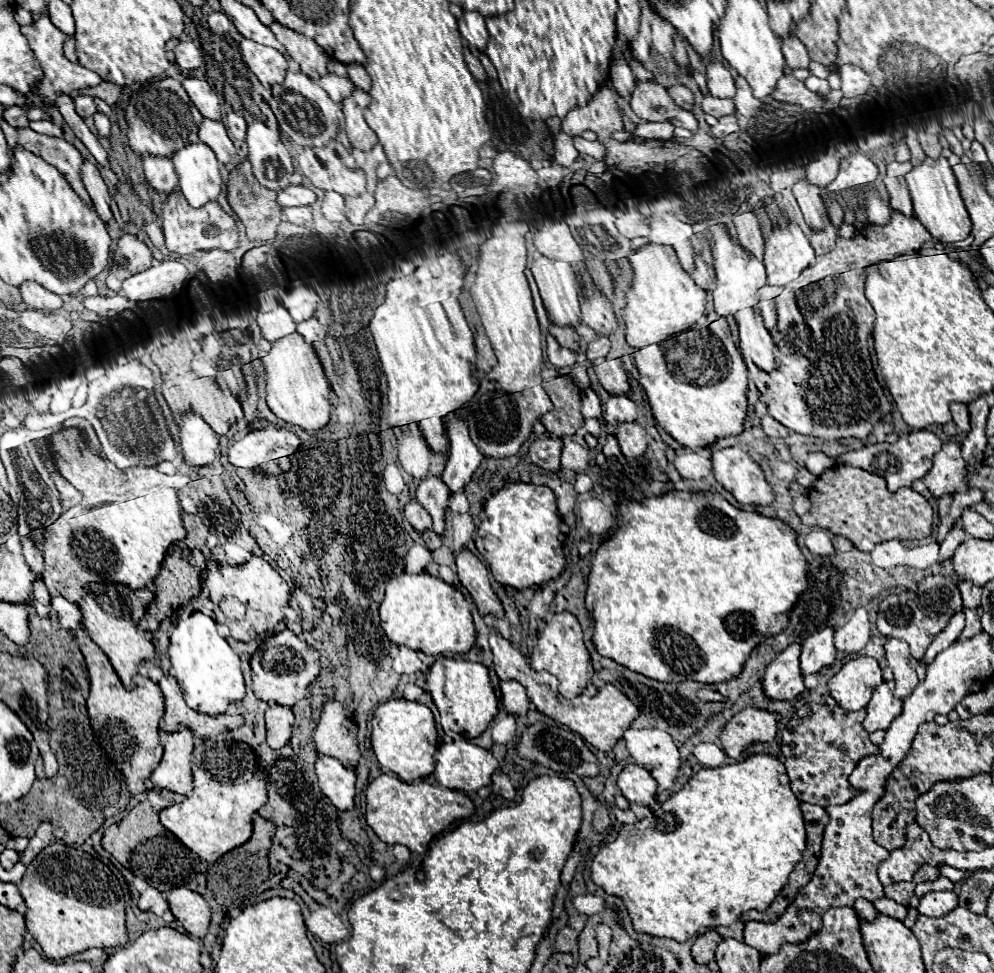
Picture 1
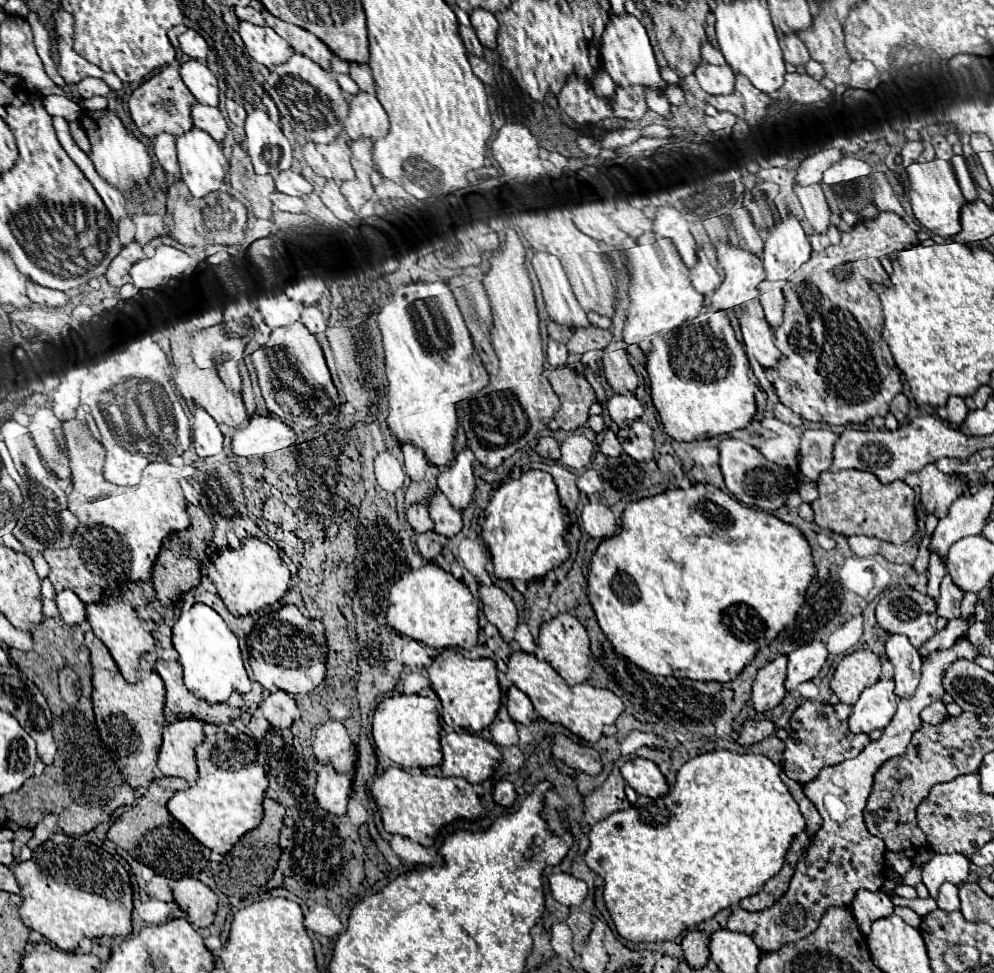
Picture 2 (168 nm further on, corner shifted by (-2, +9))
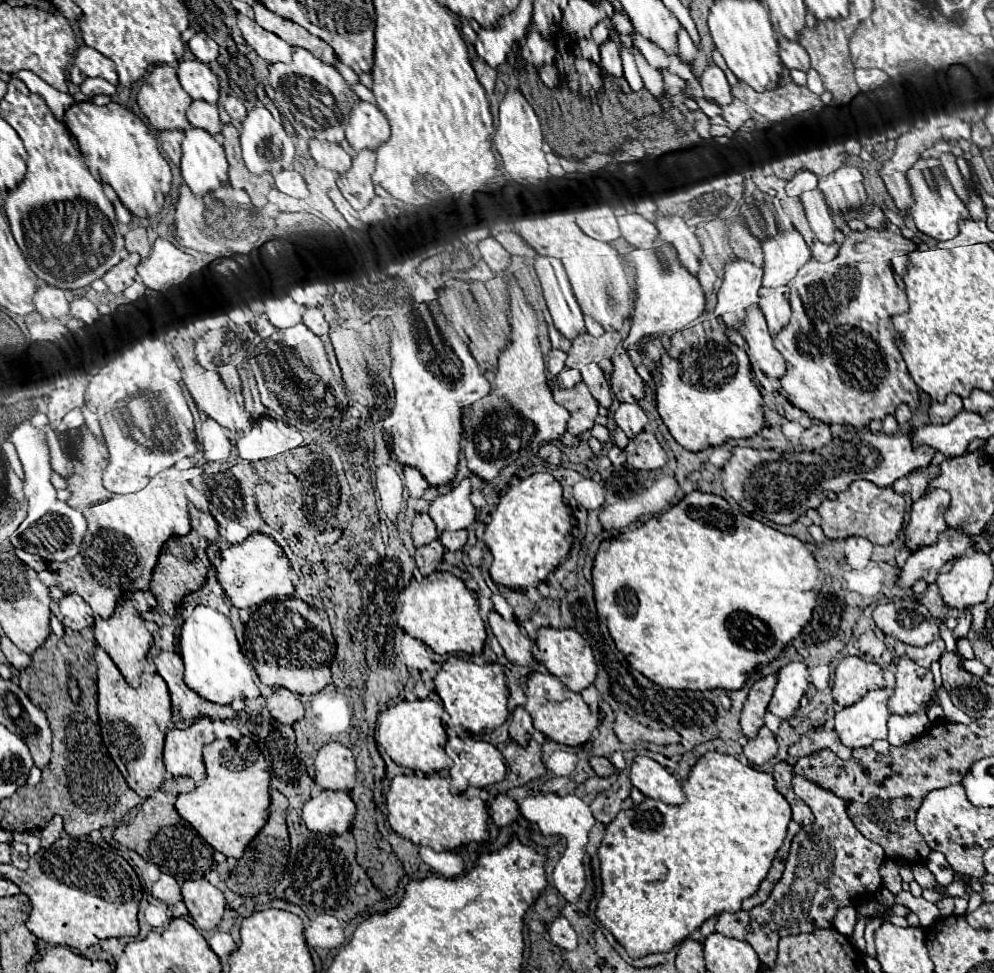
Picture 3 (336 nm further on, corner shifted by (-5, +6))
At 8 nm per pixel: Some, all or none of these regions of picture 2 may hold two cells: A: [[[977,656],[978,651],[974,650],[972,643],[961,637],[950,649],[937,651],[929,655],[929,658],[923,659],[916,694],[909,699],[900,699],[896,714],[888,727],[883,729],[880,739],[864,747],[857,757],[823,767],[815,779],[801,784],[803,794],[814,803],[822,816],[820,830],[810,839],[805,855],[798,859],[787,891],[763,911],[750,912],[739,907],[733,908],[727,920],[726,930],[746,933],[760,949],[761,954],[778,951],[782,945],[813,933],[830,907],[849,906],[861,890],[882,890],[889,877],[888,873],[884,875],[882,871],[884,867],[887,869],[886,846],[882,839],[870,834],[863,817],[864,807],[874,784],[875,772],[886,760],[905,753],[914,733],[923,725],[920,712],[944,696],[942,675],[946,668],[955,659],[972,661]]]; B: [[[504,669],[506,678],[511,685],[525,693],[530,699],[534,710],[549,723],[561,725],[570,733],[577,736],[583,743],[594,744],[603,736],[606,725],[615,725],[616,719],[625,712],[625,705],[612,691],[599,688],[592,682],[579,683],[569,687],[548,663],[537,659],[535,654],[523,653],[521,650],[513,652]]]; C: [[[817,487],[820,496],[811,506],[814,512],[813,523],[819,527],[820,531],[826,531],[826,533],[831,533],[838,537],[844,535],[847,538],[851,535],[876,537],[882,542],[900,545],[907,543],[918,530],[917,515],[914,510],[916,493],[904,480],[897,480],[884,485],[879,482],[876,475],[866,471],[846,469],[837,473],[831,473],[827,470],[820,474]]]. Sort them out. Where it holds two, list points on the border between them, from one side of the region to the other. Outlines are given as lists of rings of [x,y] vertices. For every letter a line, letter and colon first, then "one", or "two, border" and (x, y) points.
A: one
B: one
C: one

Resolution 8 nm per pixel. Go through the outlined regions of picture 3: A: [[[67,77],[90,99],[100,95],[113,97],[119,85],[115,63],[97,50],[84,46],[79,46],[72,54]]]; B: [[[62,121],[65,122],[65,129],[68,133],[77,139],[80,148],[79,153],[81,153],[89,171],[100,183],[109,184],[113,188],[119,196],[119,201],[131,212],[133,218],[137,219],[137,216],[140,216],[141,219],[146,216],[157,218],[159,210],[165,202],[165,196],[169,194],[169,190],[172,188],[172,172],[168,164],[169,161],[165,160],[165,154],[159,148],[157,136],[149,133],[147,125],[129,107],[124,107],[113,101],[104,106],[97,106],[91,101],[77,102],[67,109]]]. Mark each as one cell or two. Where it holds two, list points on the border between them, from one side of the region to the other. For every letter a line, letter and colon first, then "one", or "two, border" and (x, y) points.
A: two, border (80, 85), (87, 77), (98, 76), (103, 77), (115, 87)
B: one

